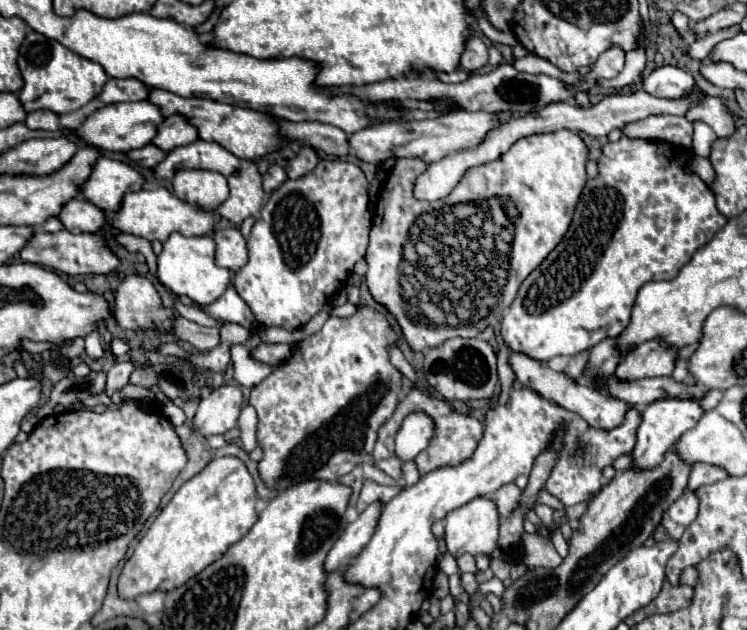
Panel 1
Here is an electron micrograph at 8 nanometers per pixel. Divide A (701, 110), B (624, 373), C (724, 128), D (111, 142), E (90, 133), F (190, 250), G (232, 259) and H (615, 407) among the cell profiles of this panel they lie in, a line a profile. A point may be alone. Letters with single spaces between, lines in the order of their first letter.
A C
B
D E
F
G
H

